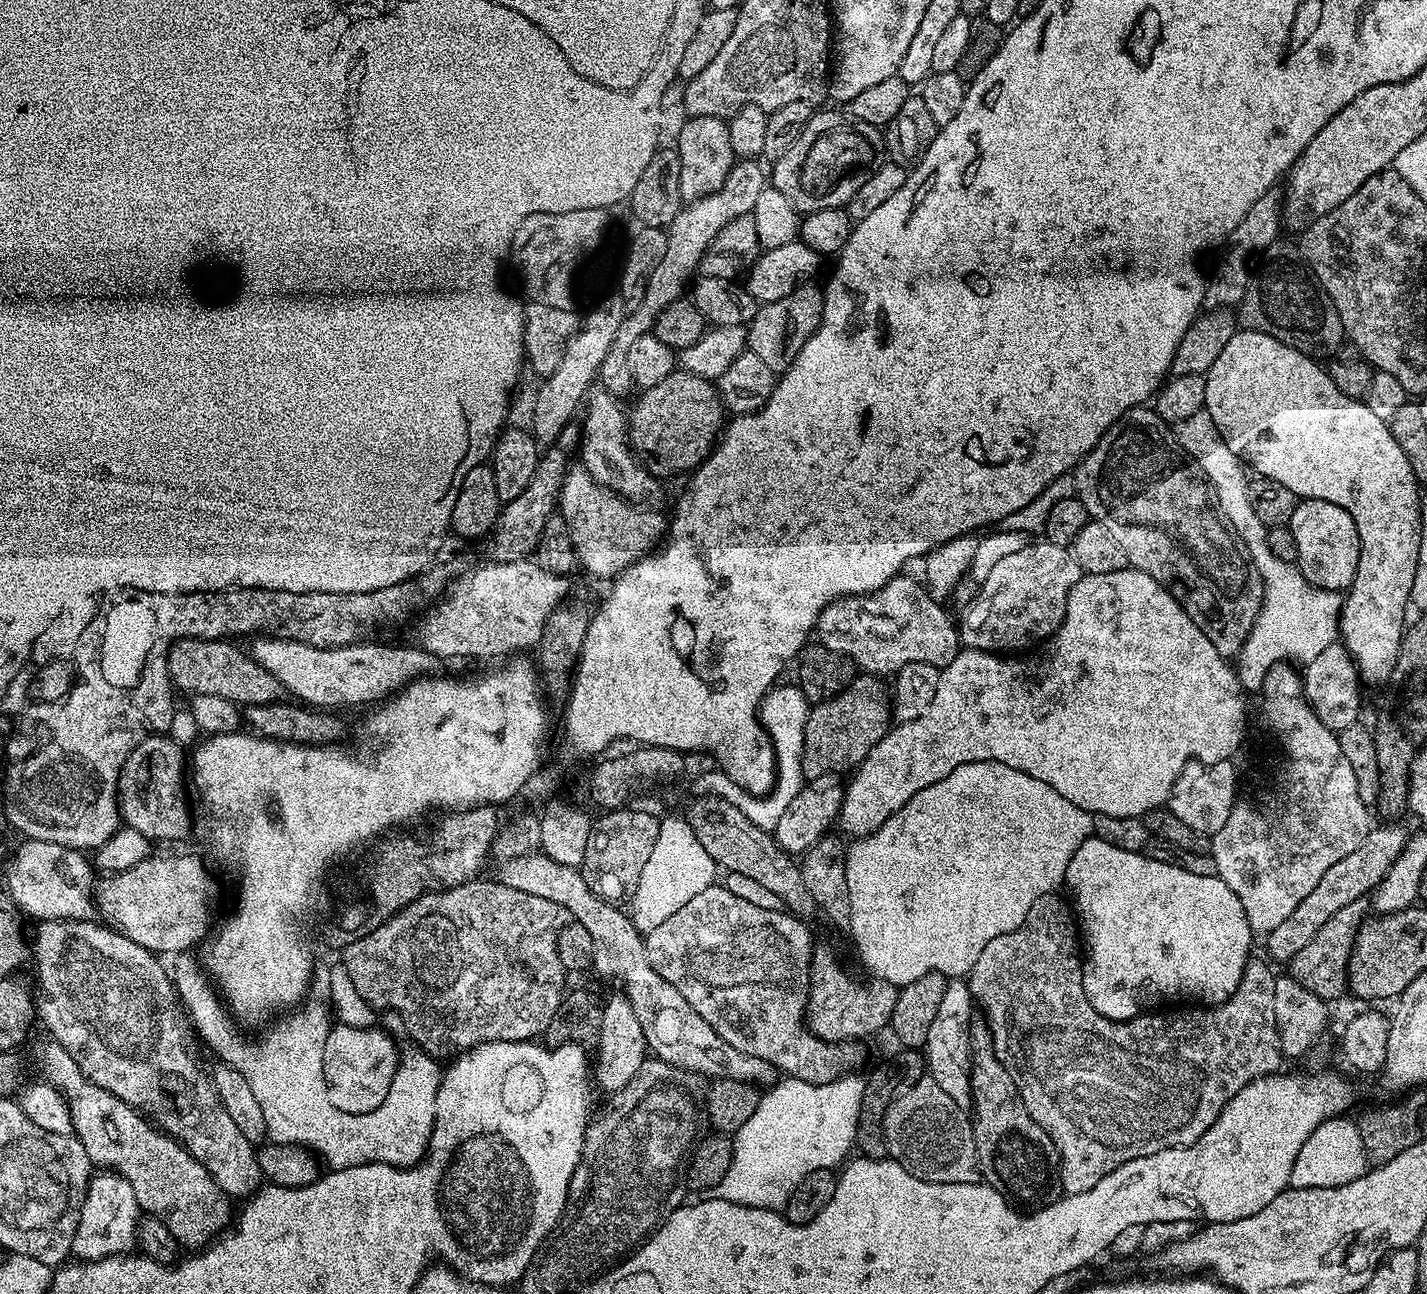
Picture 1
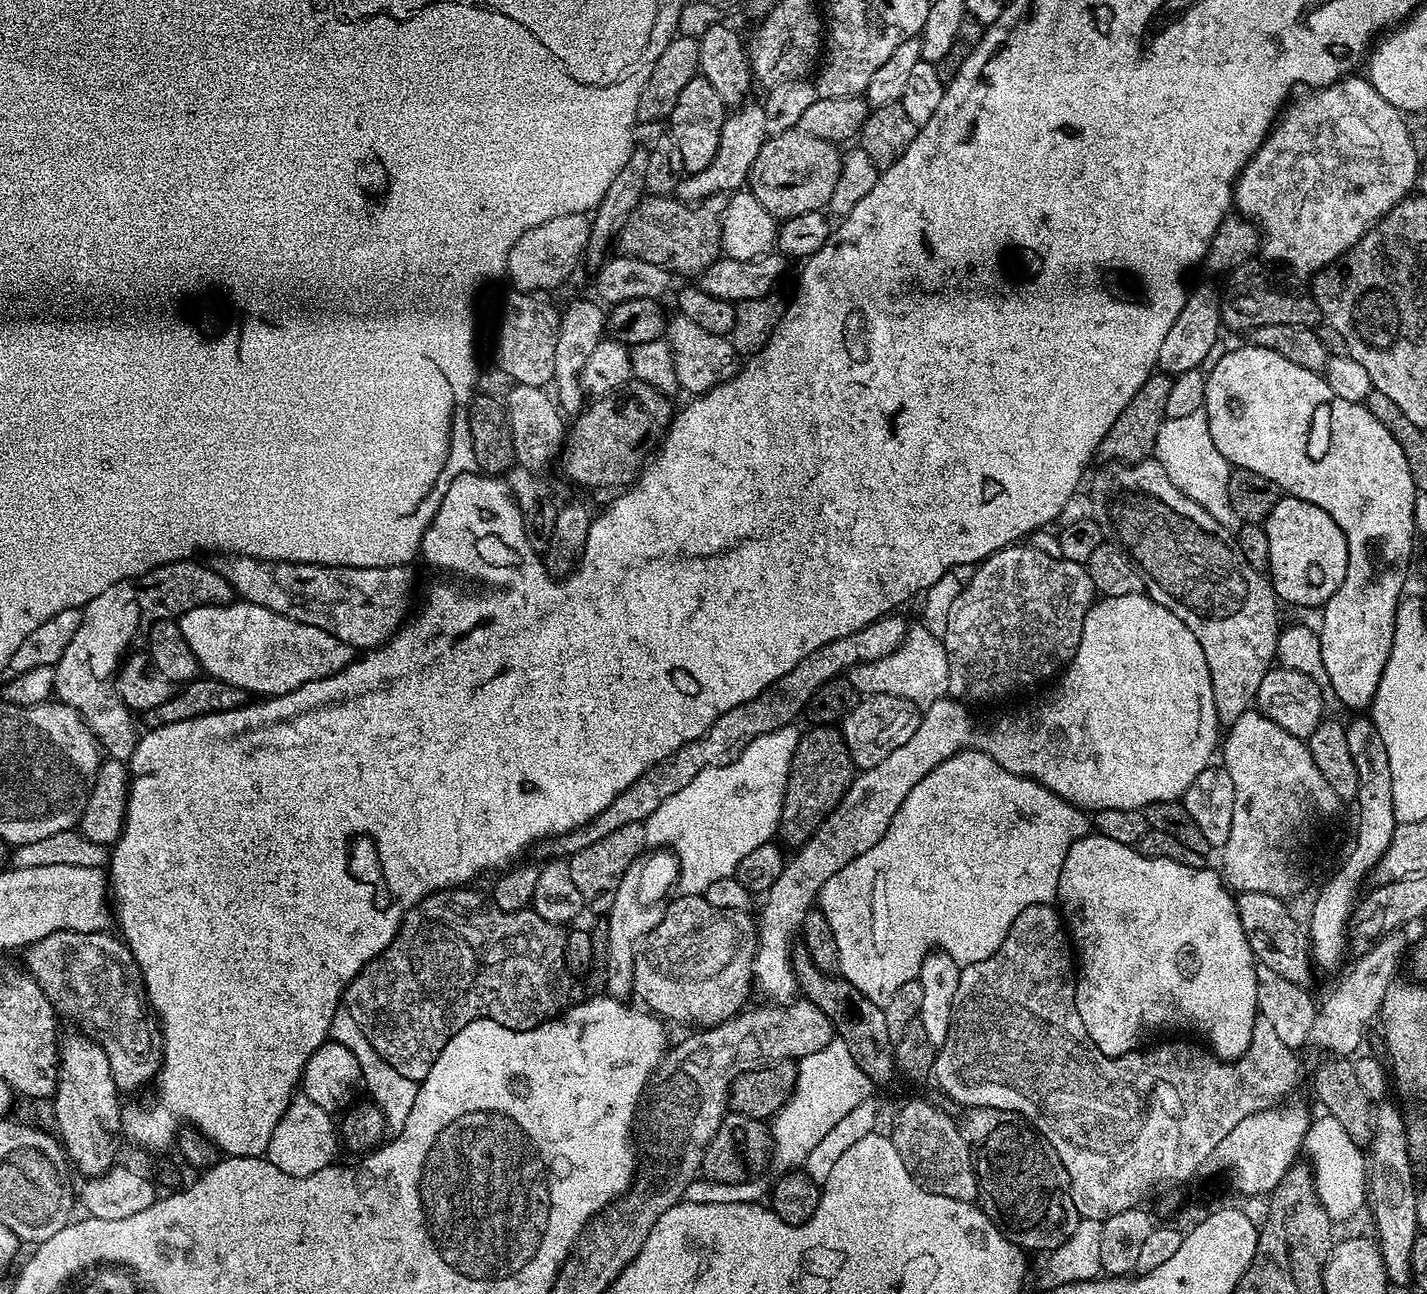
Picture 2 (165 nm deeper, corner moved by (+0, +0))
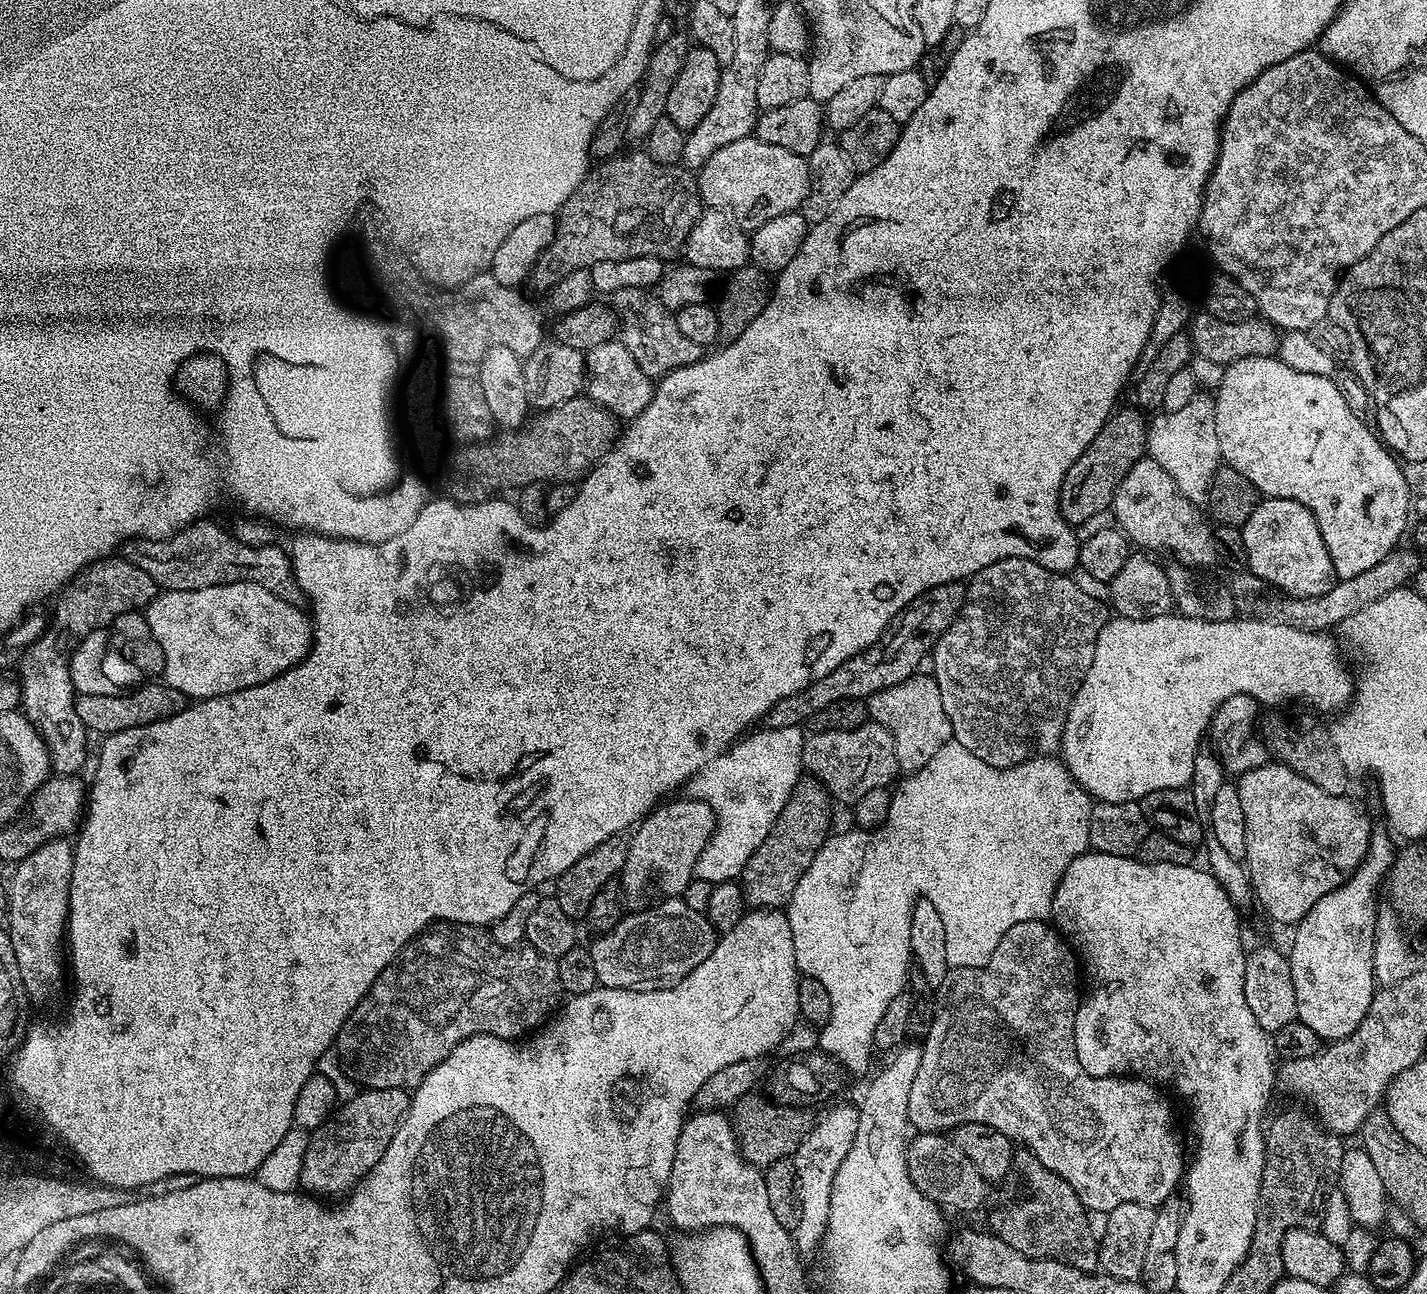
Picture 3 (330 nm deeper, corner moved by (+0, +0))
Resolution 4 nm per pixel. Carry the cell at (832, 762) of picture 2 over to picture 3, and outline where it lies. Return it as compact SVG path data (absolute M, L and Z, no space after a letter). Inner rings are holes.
M802 778L790 794L786 806L778 814L770 834L744 865L738 883L744 890L744 903L749 909L783 909L791 900L802 874L814 862L816 851L830 835L832 804L830 793L819 780ZM829 800L829 801L828 801ZM744 872L744 873L743 873Z

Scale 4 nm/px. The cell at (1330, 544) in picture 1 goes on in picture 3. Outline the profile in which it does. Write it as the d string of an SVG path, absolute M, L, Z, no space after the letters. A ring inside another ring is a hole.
M1273 496L1261 499L1254 514L1246 518L1240 528L1242 542L1246 542L1247 571L1256 575L1265 585L1273 584L1281 588L1281 593L1289 597L1303 597L1322 595L1330 590L1338 580L1334 570L1334 562L1330 558L1330 550L1326 550L1326 542L1322 542L1322 530L1318 530L1318 522L1302 502L1294 502L1290 498L1274 498Z

